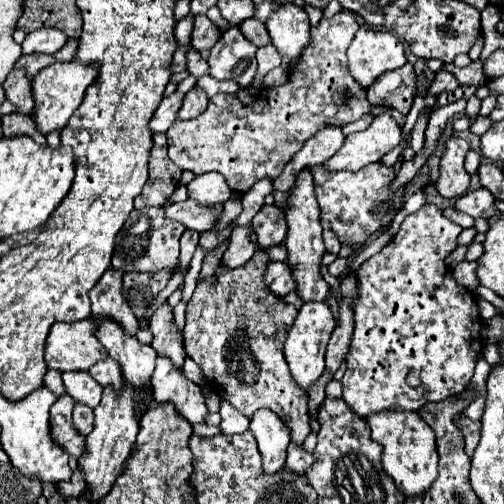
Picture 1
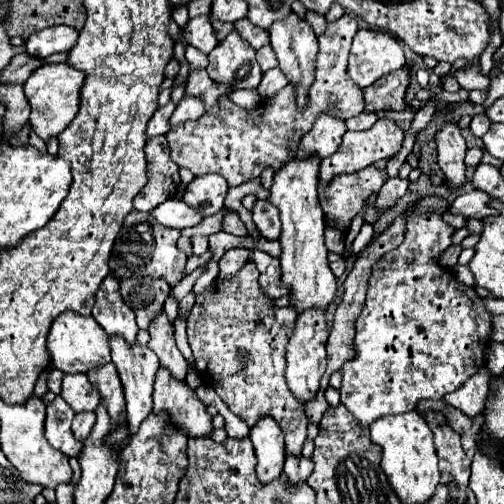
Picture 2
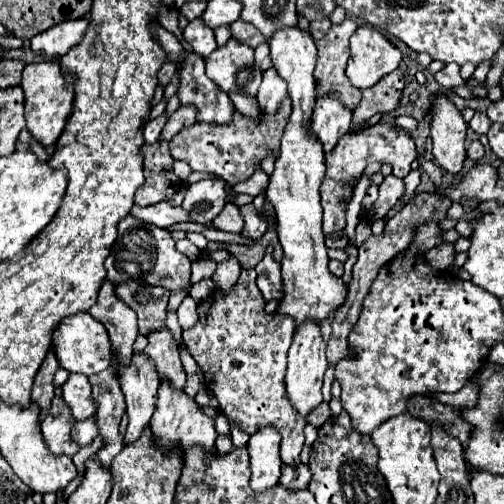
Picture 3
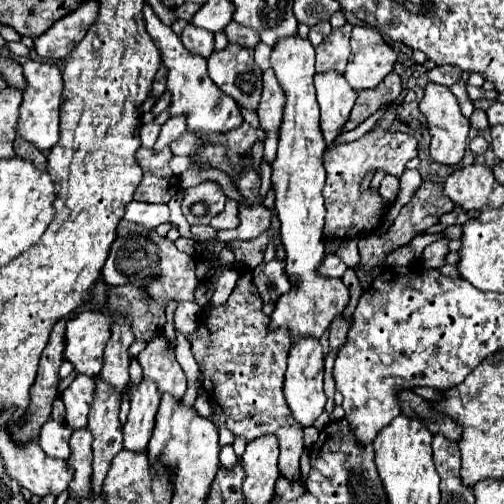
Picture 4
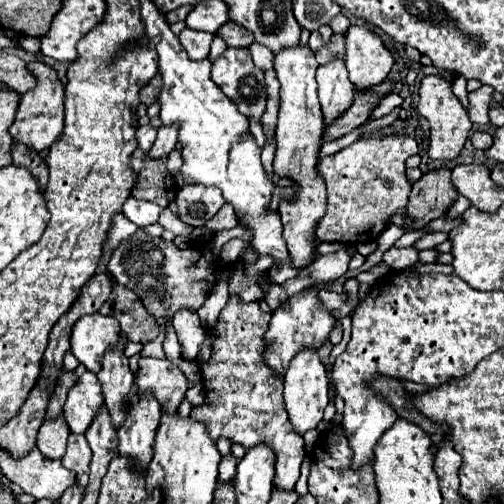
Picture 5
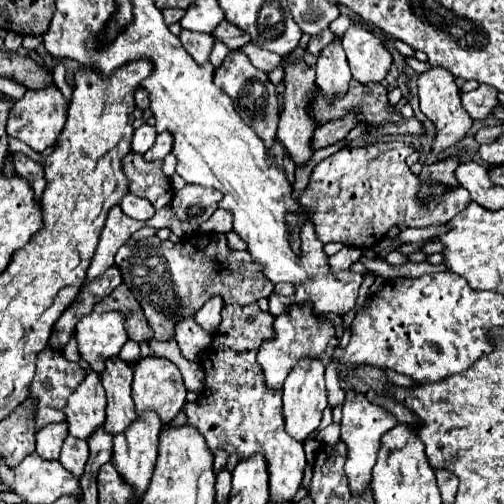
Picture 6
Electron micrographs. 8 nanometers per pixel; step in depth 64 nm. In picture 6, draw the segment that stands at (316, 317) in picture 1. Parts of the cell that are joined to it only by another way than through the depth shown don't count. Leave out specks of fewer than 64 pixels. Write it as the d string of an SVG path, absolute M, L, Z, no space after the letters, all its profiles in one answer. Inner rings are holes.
M304 358L300 360L300 364L296 364L290 372L290 376L284 382L284 390L282 390L282 398L284 398L284 406L282 406L282 414L284 414L284 422L286 422L286 432L298 440L304 442L320 424L322 420L322 410L328 406L326 402L326 388L324 388L324 366L320 364L320 360L310 360Z

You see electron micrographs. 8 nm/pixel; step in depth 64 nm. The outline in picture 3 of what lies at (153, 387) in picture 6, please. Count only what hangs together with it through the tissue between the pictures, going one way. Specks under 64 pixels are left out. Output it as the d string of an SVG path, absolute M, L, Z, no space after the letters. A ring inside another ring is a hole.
M168 328L152 332L152 336L148 336L148 346L144 348L144 354L156 364L156 372L162 382L172 384L172 388L176 390L184 390L186 372L180 364L178 344Z

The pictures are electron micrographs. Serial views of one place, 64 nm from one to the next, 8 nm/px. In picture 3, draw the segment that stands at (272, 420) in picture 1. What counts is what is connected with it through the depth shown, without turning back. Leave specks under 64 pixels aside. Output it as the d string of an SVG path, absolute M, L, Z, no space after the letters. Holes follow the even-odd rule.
M264 428L250 436L248 442L250 456L250 488L260 494L278 484L282 460L280 460L280 434L276 428Z

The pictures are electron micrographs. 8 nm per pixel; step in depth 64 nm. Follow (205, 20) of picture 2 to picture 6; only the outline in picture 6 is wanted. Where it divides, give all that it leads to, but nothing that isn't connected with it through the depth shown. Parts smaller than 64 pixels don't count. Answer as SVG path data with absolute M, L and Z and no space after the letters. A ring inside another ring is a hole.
M182 30L180 32L180 42L182 42L184 50L196 60L196 64L206 64L208 62L208 56L210 56L212 46L214 46L214 38L210 34Z

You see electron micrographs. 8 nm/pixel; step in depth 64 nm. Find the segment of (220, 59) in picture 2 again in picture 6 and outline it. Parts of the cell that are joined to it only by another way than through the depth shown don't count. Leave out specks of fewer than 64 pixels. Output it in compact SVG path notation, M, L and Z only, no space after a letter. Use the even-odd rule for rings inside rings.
M232 50L226 56L224 64L220 68L216 68L214 84L220 86L234 100L234 106L240 112L242 120L250 128L254 128L254 132L266 142L266 146L270 146L274 142L274 138L276 138L276 128L278 128L278 118L280 118L280 102L278 102L276 86L270 82L268 74L254 68L246 54L238 52L238 50Z

